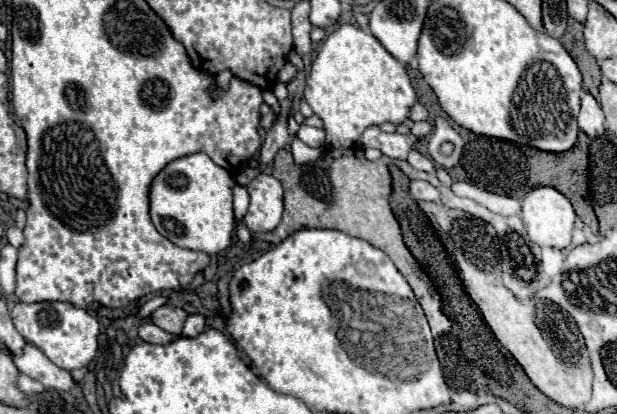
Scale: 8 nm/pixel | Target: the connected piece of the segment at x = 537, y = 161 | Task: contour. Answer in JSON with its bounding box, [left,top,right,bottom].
[449,123,597,231]

